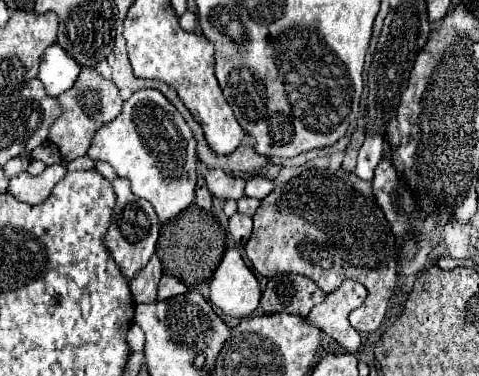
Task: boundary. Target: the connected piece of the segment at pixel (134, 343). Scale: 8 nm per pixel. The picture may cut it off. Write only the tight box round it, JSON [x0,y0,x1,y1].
[127,324,145,352]

